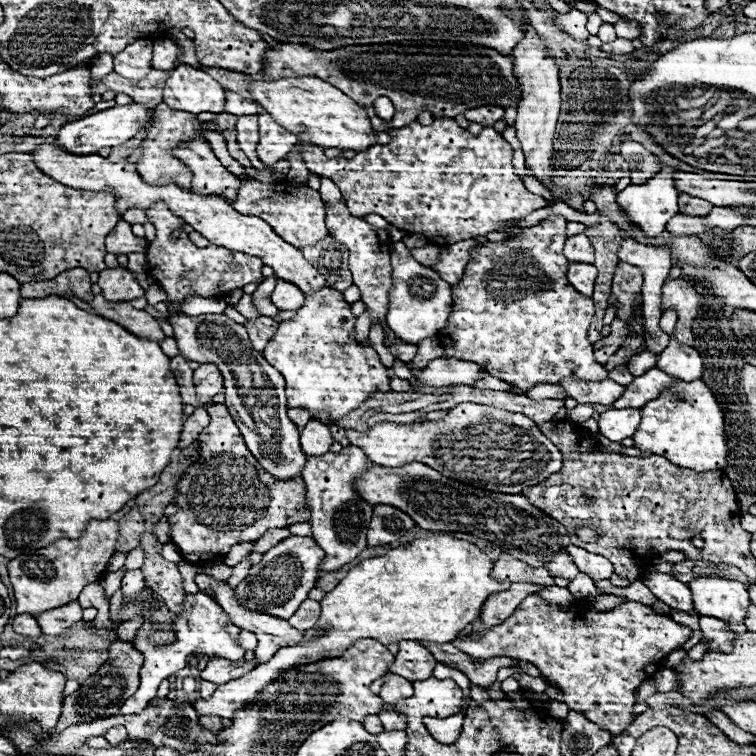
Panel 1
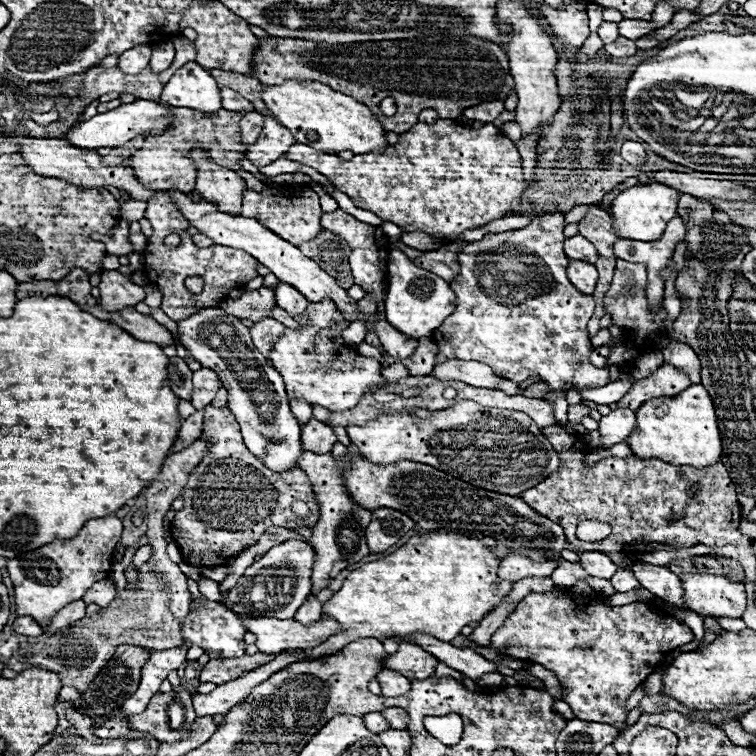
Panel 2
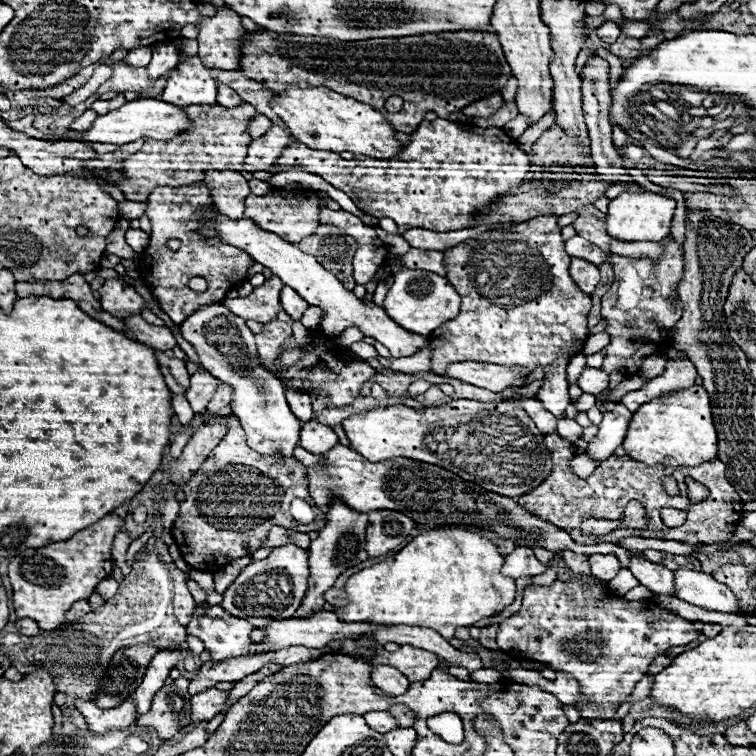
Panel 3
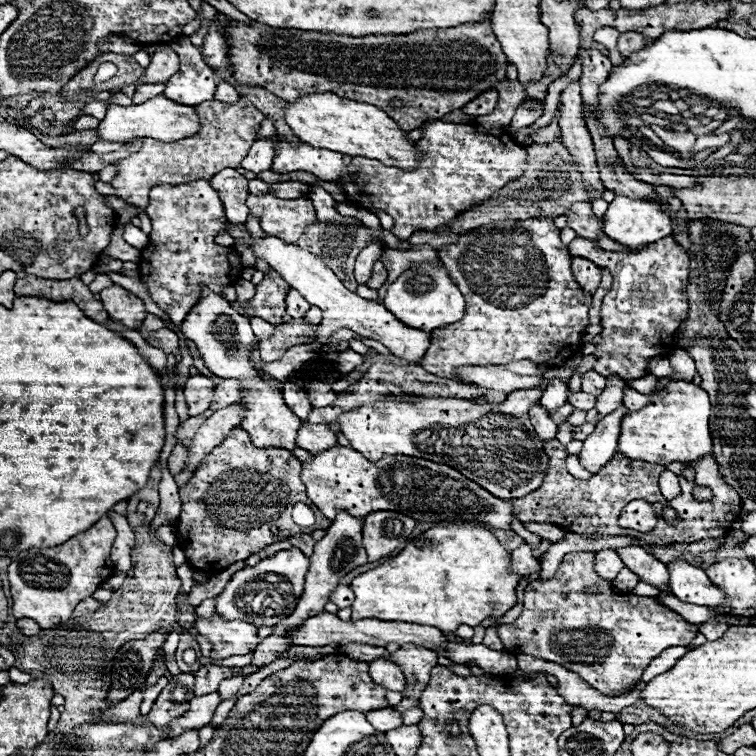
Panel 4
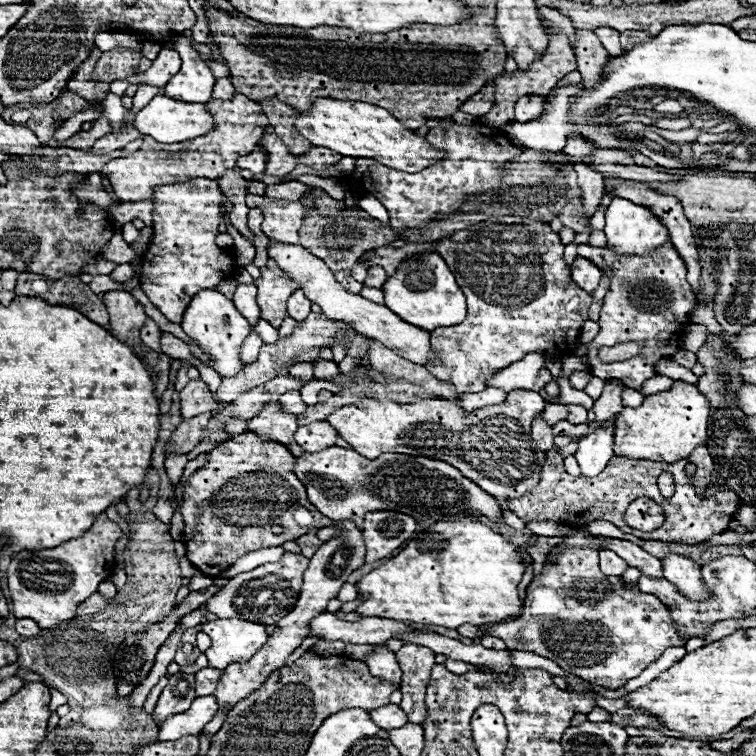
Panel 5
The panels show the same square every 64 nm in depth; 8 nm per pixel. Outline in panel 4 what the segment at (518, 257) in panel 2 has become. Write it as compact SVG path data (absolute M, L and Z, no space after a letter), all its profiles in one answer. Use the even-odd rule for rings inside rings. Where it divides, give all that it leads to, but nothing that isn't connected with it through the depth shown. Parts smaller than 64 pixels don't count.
M528 218L526 220L506 220L496 224L478 226L468 230L456 244L448 244L438 250L442 264L464 294L466 310L464 318L434 330L430 334L430 348L424 354L422 366L436 376L456 378L454 368L474 364L508 364L518 360L530 360L534 364L544 364L550 368L560 368L564 362L578 354L582 346L582 336L588 326L588 308L592 294L586 294L572 276L570 254L566 244L560 240L560 230L554 226L552 218ZM588 370L582 374L582 390L592 394L592 396L600 396L600 392L606 386L606 378L602 374L596 374L594 370ZM552 378L552 380L548 380L546 390L542 392L540 404L550 412L550 410L558 410L560 406L564 406L566 404L566 398L568 398L566 382L562 382L558 378Z

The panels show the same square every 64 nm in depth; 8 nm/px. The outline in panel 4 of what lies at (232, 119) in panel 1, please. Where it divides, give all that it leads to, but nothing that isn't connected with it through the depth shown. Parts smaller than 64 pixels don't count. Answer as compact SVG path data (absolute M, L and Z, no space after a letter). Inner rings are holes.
M240 98L234 104L224 104L216 100L202 102L194 110L200 118L198 134L170 144L146 138L140 152L116 162L118 174L114 176L112 186L116 188L122 200L144 208L148 206L148 192L154 186L160 184L178 186L192 180L210 180L214 174L218 174L224 168L240 166L242 158L246 158L252 142L256 140L256 130L264 120L264 114L258 112L254 104L246 102L246 98Z

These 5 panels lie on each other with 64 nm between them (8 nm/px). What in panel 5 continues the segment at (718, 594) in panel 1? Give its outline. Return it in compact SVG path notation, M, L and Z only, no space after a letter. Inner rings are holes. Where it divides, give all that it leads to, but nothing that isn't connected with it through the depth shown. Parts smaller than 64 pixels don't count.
M670 554L662 560L662 568L664 568L664 578L672 582L684 598L698 602L698 600L708 600L712 596L710 590L706 590L706 584L702 582L700 566L690 558L680 554Z

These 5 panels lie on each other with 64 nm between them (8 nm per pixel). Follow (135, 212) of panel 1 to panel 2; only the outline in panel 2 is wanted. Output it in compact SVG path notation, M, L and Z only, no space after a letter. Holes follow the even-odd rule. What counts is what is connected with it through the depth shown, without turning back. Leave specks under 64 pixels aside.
M128 200L120 206L120 218L126 222L140 222L144 218L144 210L146 210L146 202Z

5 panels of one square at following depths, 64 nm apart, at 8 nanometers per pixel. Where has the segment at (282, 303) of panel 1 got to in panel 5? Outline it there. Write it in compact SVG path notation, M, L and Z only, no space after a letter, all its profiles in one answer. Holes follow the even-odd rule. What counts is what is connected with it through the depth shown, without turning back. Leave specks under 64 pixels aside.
M296 290L288 298L288 316L294 320L304 320L310 314L310 300L302 294L302 290Z

